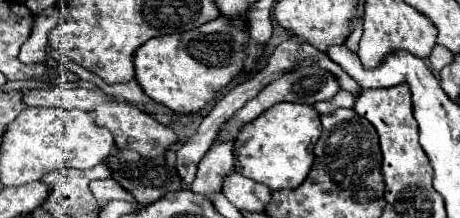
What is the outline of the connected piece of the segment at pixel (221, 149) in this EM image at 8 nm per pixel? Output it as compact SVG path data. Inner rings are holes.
M214 142L208 154L202 158L198 166L196 180L190 190L196 194L204 194L212 198L214 192L220 192L222 178L234 170L234 142Z

